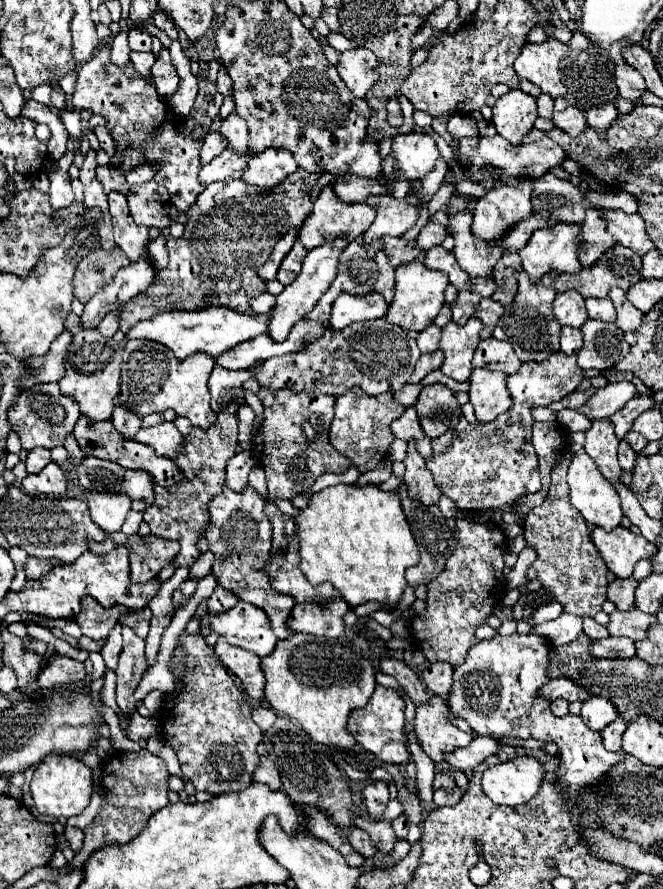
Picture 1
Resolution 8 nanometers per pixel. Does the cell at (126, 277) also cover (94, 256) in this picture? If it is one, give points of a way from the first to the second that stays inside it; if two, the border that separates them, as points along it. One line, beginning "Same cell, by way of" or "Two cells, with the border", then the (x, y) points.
Two cells, with the border (84, 303), (87, 303), (99, 290), (102, 290), (104, 285), (110, 284), (110, 281), (117, 275), (117, 272), (128, 265), (129, 262)

